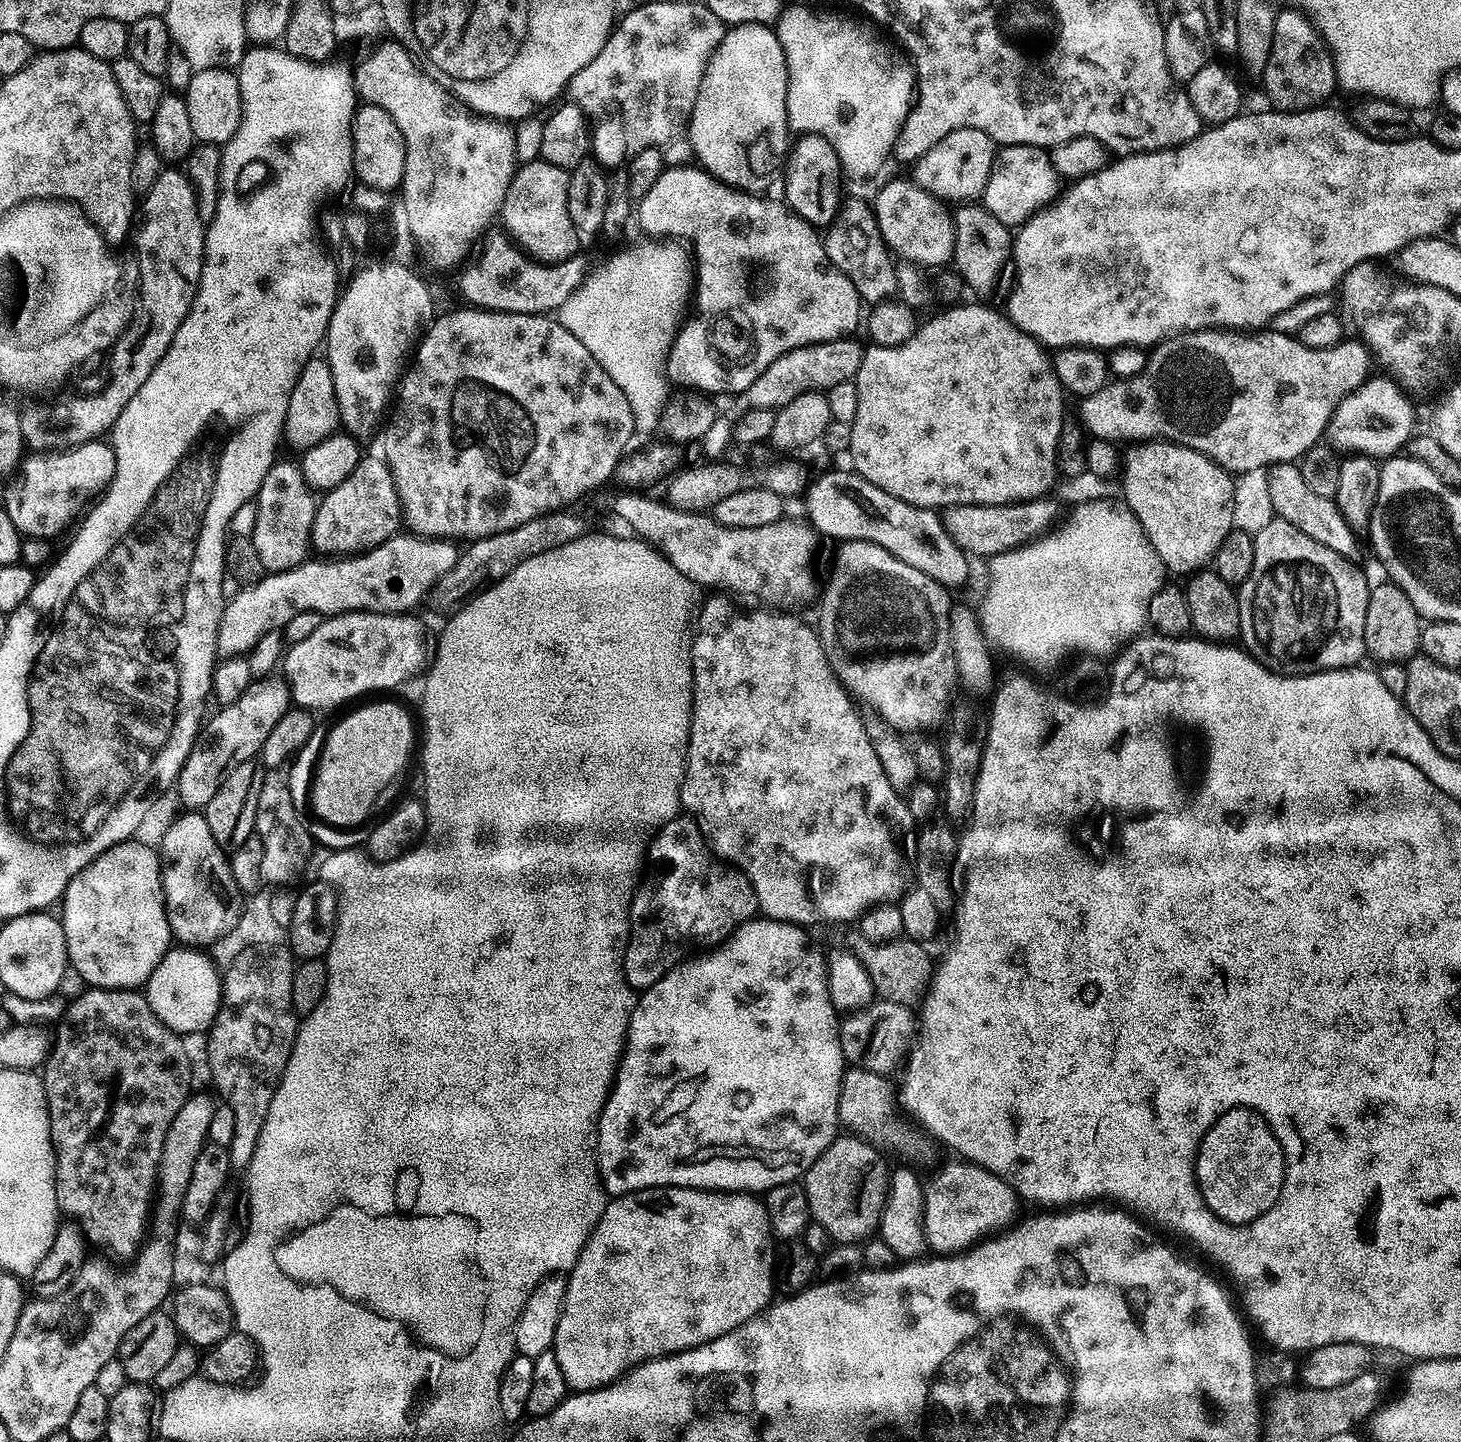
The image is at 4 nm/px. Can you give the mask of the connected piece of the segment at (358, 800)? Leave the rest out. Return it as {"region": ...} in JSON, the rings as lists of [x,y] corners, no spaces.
{"region":[[[380,700],[342,717],[320,752],[320,765],[312,784],[313,810],[336,828],[362,823],[384,787],[407,766],[411,752],[412,716],[402,705]]]}

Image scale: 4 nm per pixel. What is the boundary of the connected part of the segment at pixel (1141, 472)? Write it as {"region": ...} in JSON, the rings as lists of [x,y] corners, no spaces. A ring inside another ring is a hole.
{"region":[[[1159,439],[1151,442],[1136,442],[1129,448],[1132,449],[1128,453],[1125,451],[1122,456],[1122,477],[1124,476],[1124,497],[1122,497],[1122,500],[1126,507],[1138,518],[1146,538],[1150,538],[1150,546],[1154,546],[1158,558],[1164,563],[1165,569],[1169,573],[1184,572],[1183,574],[1195,574],[1207,569],[1215,561],[1218,546],[1222,546],[1222,538],[1226,538],[1226,534],[1230,534],[1233,530],[1231,520],[1234,511],[1235,492],[1233,477],[1224,468],[1219,468],[1210,457],[1203,456],[1198,450],[1190,450],[1181,444],[1170,444]]]}

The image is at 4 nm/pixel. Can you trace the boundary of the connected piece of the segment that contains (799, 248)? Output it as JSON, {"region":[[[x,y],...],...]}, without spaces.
{"region":[[[668,166],[665,167],[662,174],[658,174],[658,182],[654,182],[654,186],[650,186],[647,194],[638,201],[640,222],[646,229],[660,230],[664,232],[662,234],[686,232],[692,236],[693,242],[696,243],[696,252],[694,248],[694,312],[696,308],[696,316],[689,315],[681,323],[680,330],[676,334],[676,341],[672,344],[672,349],[668,355],[668,379],[673,385],[684,390],[695,390],[705,394],[713,394],[712,392],[743,394],[750,386],[750,382],[754,382],[754,378],[758,378],[758,374],[762,374],[762,370],[766,370],[766,366],[770,366],[770,362],[774,362],[774,358],[807,344],[830,342],[847,337],[849,334],[855,333],[852,331],[855,330],[856,323],[859,320],[861,323],[862,308],[860,312],[860,307],[862,307],[862,301],[859,294],[854,290],[854,282],[850,282],[850,278],[846,278],[846,274],[842,274],[842,270],[838,270],[838,266],[834,266],[830,262],[830,258],[824,249],[821,233],[817,231],[814,225],[806,222],[799,214],[792,211],[787,203],[777,200],[767,200],[764,194],[744,192],[741,188],[732,188],[728,184],[723,184],[720,180],[714,179],[712,175],[699,166],[693,166],[693,168],[672,168],[672,166]]]}

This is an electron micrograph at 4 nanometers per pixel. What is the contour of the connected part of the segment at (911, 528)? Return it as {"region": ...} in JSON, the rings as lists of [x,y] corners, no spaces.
{"region":[[[854,470],[848,472],[828,472],[811,481],[806,489],[808,496],[807,519],[824,537],[837,536],[837,541],[865,540],[874,542],[874,546],[882,546],[882,550],[890,550],[894,558],[902,558],[914,570],[922,570],[930,578],[943,584],[949,590],[955,590],[968,576],[969,553],[962,551],[946,534],[941,517],[931,508],[919,508],[910,502],[902,502],[902,498],[894,498],[894,494],[886,494],[886,490],[878,490],[866,478],[862,478]]]}

